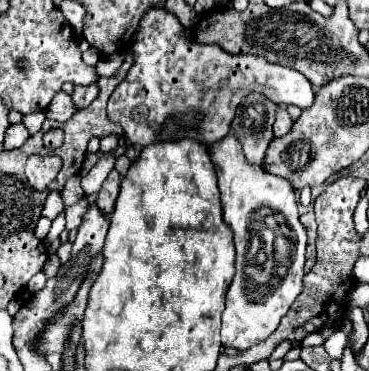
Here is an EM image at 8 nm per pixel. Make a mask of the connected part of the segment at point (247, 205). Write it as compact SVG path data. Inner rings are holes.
M231 133L221 143L213 143L209 155L219 177L223 219L235 235L237 249L237 271L227 291L221 341L225 347L243 351L265 341L279 327L281 317L301 293L307 234L299 221L297 199L291 183L283 177L265 173L259 165L251 165L241 151L241 143L237 143ZM279 239L285 243L285 257L275 253Z

